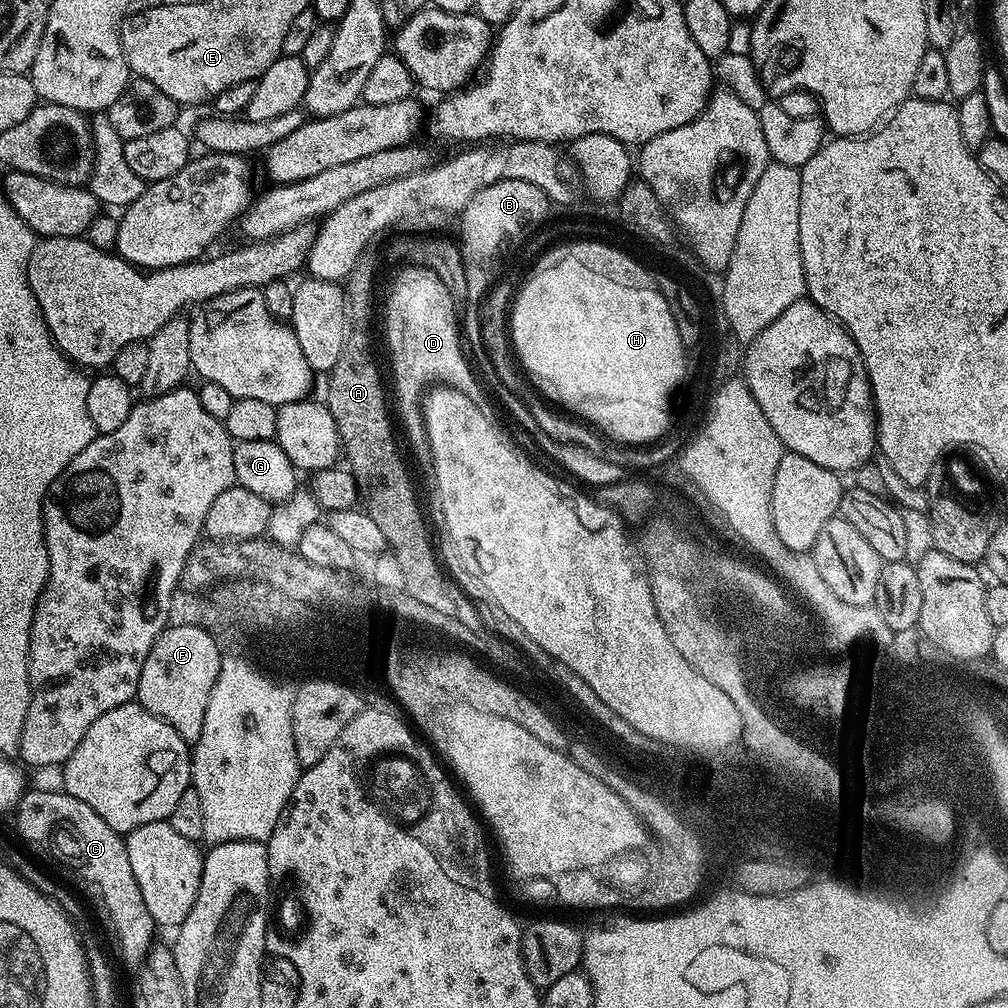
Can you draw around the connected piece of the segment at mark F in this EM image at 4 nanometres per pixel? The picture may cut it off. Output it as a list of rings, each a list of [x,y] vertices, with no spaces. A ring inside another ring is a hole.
[[[195,622],[174,624],[165,627],[160,637],[154,642],[154,646],[150,646],[146,654],[146,662],[142,662],[142,674],[138,678],[136,700],[143,708],[150,710],[150,714],[154,714],[162,722],[172,726],[182,739],[192,746],[202,734],[202,722],[206,722],[206,710],[210,706],[211,694],[220,678],[222,655],[214,637],[207,629]]]

